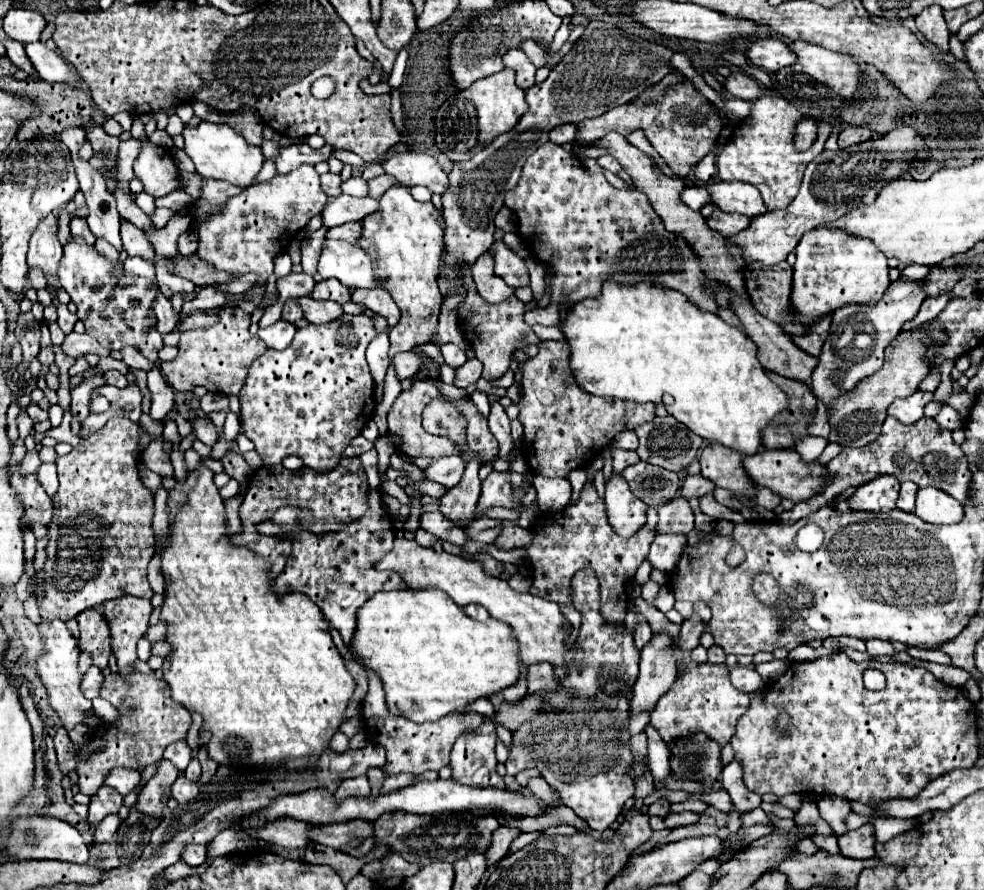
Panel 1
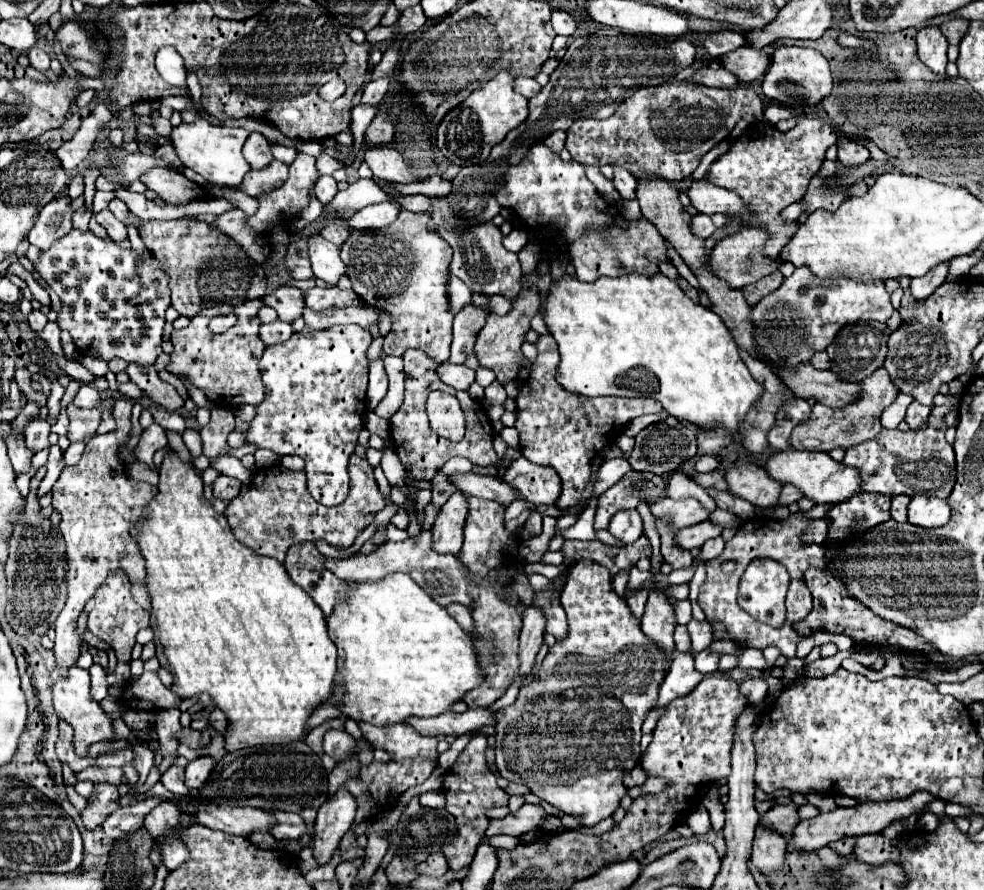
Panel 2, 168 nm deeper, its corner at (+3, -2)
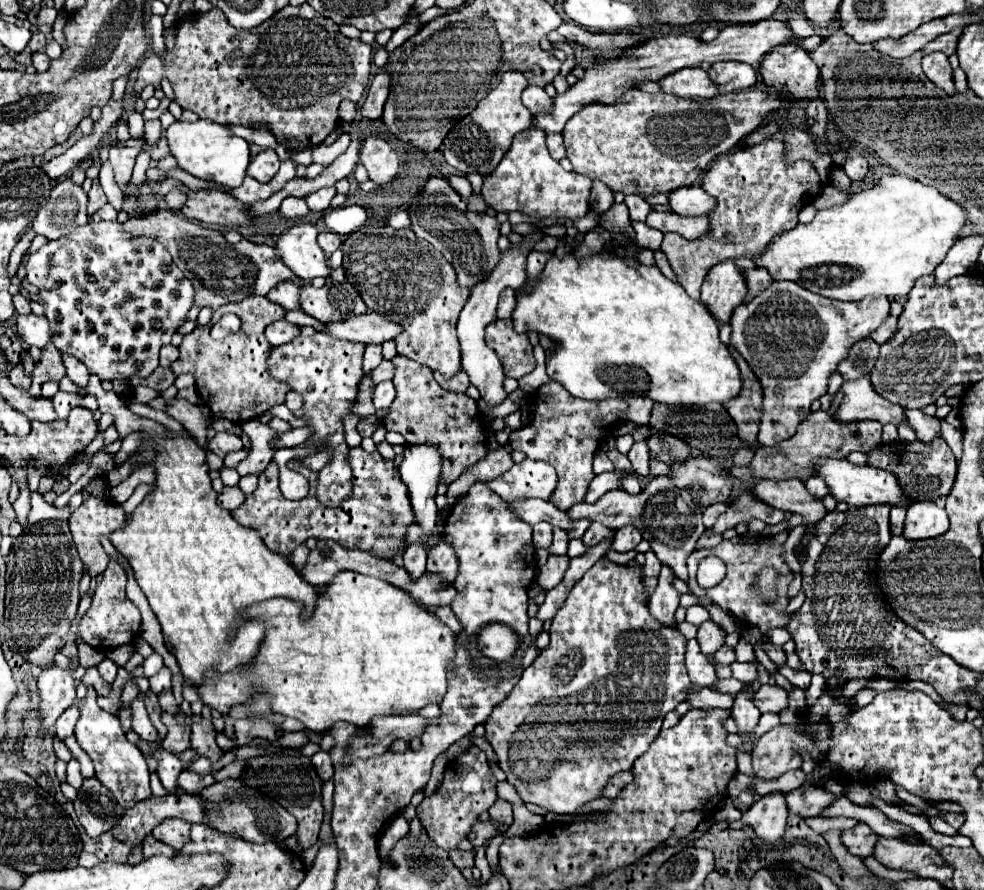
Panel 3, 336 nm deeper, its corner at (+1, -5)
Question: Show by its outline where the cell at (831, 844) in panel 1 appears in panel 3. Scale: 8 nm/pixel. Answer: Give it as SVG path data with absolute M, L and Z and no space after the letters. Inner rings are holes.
M857 824L853 830L845 830L841 834L841 842L851 854L855 854L859 858L867 858L873 854L871 828L867 824Z

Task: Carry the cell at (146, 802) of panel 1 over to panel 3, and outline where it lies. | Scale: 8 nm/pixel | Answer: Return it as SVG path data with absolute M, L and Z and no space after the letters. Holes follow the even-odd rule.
M167 818L161 824L157 824L157 828L151 832L157 840L169 844L171 848L179 850L189 836L189 824L183 820L175 820L175 818Z

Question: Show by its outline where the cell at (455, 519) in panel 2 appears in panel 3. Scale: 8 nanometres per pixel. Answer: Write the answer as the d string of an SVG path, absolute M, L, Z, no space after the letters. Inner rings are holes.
M441 538L441 542L435 544L429 550L427 570L439 572L443 576L443 580L447 580L447 584L455 582L455 576L457 576L457 554L455 554L453 546L445 538Z

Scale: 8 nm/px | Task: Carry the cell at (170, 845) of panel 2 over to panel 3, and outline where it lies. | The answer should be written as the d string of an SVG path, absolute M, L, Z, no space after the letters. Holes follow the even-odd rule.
M147 836L147 840L143 840L143 856L145 856L145 858L153 858L153 856L173 858L173 856L175 856L175 850L169 848L167 844L155 840L153 836Z

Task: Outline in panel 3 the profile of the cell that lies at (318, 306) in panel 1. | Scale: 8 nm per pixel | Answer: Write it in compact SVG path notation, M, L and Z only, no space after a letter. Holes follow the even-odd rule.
M367 312L343 322L327 322L325 332L333 338L345 338L363 344L383 344L385 340L393 340L397 334L401 334L401 328L377 312Z

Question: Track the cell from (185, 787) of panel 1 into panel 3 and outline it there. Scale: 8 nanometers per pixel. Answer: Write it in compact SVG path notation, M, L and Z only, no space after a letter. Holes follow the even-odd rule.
M159 748L157 752L153 752L153 756L159 760L157 774L161 778L161 784L165 786L167 792L177 792L177 788L179 788L177 778L179 778L179 774L183 770L181 760L175 754L171 754L171 752L163 750L163 748Z

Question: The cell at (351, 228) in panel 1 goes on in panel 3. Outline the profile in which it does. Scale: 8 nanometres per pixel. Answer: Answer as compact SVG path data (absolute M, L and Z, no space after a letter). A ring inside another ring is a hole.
M321 232L319 238L317 238L317 242L323 248L323 252L327 252L327 256L331 256L341 246L339 234L333 234L333 232Z

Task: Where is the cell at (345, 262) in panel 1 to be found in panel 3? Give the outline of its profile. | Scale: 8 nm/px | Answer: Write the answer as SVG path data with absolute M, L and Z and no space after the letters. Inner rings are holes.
M299 224L281 234L275 246L279 258L303 280L327 278L331 268L325 252L317 244L317 228L311 224Z

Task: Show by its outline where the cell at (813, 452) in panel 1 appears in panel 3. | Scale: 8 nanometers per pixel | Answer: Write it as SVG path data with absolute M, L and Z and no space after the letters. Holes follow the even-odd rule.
M791 280L773 282L749 304L735 308L731 346L749 362L765 392L759 430L761 446L775 446L795 434L797 426L809 416L811 402L827 392L827 378L847 356L847 348L855 340L867 338L887 316L889 300L885 296L857 302L829 300Z

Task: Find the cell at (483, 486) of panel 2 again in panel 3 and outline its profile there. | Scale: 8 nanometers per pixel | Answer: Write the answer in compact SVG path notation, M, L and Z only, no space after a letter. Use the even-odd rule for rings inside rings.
M539 498L513 500L513 502L509 502L509 510L513 514L517 514L529 526L535 526L539 522L549 522L549 524L559 526L563 530L571 530L573 528L569 516L563 510L559 510L551 502L545 502L545 500L539 500Z

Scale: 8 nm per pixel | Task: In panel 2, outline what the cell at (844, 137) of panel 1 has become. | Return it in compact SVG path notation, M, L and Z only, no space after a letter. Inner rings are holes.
M843 139L839 143L839 161L845 167L853 167L853 165L861 165L869 159L869 151L867 147L863 147L861 143L853 143L849 139Z

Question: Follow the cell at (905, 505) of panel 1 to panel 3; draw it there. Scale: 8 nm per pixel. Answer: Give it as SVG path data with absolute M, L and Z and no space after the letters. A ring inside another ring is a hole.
M893 506L891 508L891 534L901 534L903 532L903 520L905 520L907 506Z

